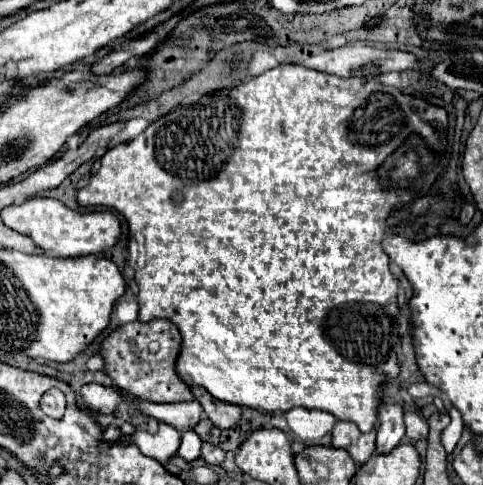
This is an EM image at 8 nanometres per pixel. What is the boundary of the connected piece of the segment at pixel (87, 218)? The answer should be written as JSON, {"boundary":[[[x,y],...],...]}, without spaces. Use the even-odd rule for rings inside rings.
{"boundary":[[[29,198],[21,204],[9,204],[1,210],[1,218],[5,226],[11,226],[19,234],[29,236],[43,254],[55,256],[55,258],[99,254],[111,248],[121,234],[121,224],[117,216],[109,212],[81,214],[81,212],[69,210],[65,204],[53,198]]]}

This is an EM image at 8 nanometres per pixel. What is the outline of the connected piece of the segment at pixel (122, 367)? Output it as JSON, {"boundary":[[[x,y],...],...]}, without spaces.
{"boundary":[[[157,318],[151,322],[131,322],[123,324],[113,334],[109,334],[101,346],[99,356],[103,356],[103,372],[113,380],[113,384],[125,394],[133,394],[141,400],[155,404],[173,404],[193,400],[193,394],[185,382],[175,374],[175,358],[181,348],[181,334],[177,326],[167,318]]]}

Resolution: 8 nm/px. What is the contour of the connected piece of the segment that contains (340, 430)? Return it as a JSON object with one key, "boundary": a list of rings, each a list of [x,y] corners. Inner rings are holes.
{"boundary":[[[337,422],[331,434],[333,434],[333,446],[347,450],[351,458],[359,464],[365,464],[375,452],[377,428],[373,428],[369,434],[363,434],[351,422]]]}

